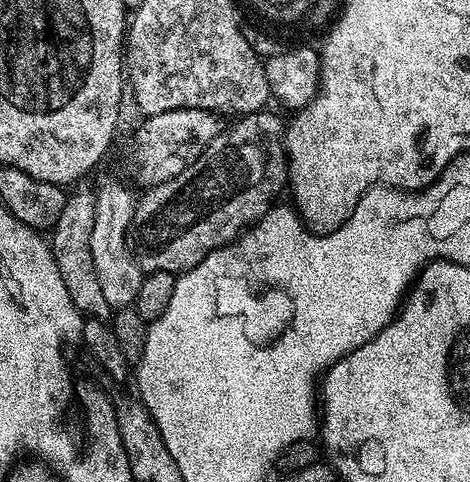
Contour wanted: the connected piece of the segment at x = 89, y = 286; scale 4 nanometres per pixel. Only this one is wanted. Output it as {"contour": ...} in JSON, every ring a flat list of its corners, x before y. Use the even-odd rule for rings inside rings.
{"contour":[[95,191,71,193,66,206,62,206,58,222,50,230,50,243,54,262,58,262,62,282,66,282,66,290,70,290,74,306,85,317,107,321,113,315,114,309,106,302,102,286,98,286,98,274,94,274,94,258,90,254,90,233,94,231,95,201]]}

